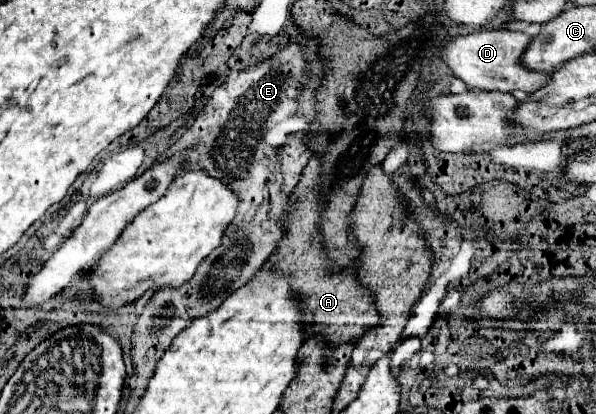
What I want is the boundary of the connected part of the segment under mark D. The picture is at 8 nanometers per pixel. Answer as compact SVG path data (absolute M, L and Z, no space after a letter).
M481 30L467 36L447 38L441 50L441 60L449 66L449 70L465 82L469 90L499 90L499 92L535 92L541 88L549 76L543 72L527 70L519 64L521 54L525 52L531 36L525 32L509 32L509 30Z

